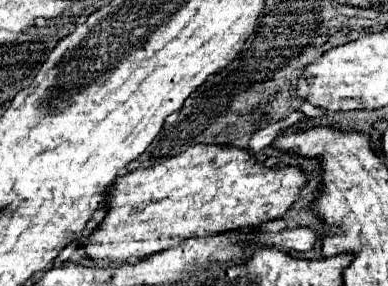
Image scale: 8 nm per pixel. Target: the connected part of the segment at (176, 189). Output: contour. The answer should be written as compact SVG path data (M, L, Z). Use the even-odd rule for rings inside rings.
M193 145L161 165L119 177L107 195L107 213L83 243L89 259L145 259L189 237L241 231L285 215L305 183L299 167L265 167L247 149Z

